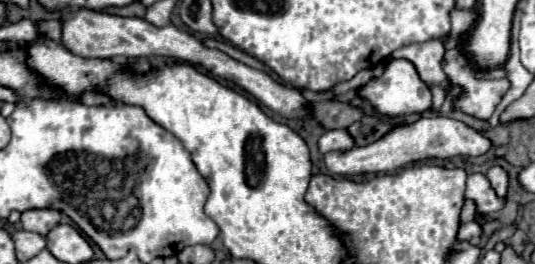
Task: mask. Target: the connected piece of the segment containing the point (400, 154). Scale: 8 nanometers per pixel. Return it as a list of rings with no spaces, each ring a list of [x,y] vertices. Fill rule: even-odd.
[[[419,117],[413,123],[405,123],[379,141],[365,145],[365,147],[353,147],[349,151],[331,151],[325,155],[327,169],[335,175],[355,175],[355,173],[383,173],[383,171],[395,171],[409,163],[421,161],[421,159],[447,159],[455,155],[469,155],[477,157],[483,155],[491,147],[489,139],[485,139],[479,131],[465,125],[463,121],[457,121],[453,117]]]

